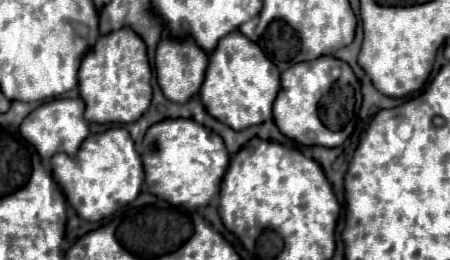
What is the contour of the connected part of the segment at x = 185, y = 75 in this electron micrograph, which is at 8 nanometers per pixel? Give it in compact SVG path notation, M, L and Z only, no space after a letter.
M161 39L157 47L155 69L157 69L157 83L163 95L173 103L187 103L201 89L201 81L205 79L205 65L207 65L207 53L201 51L191 39L187 41Z

